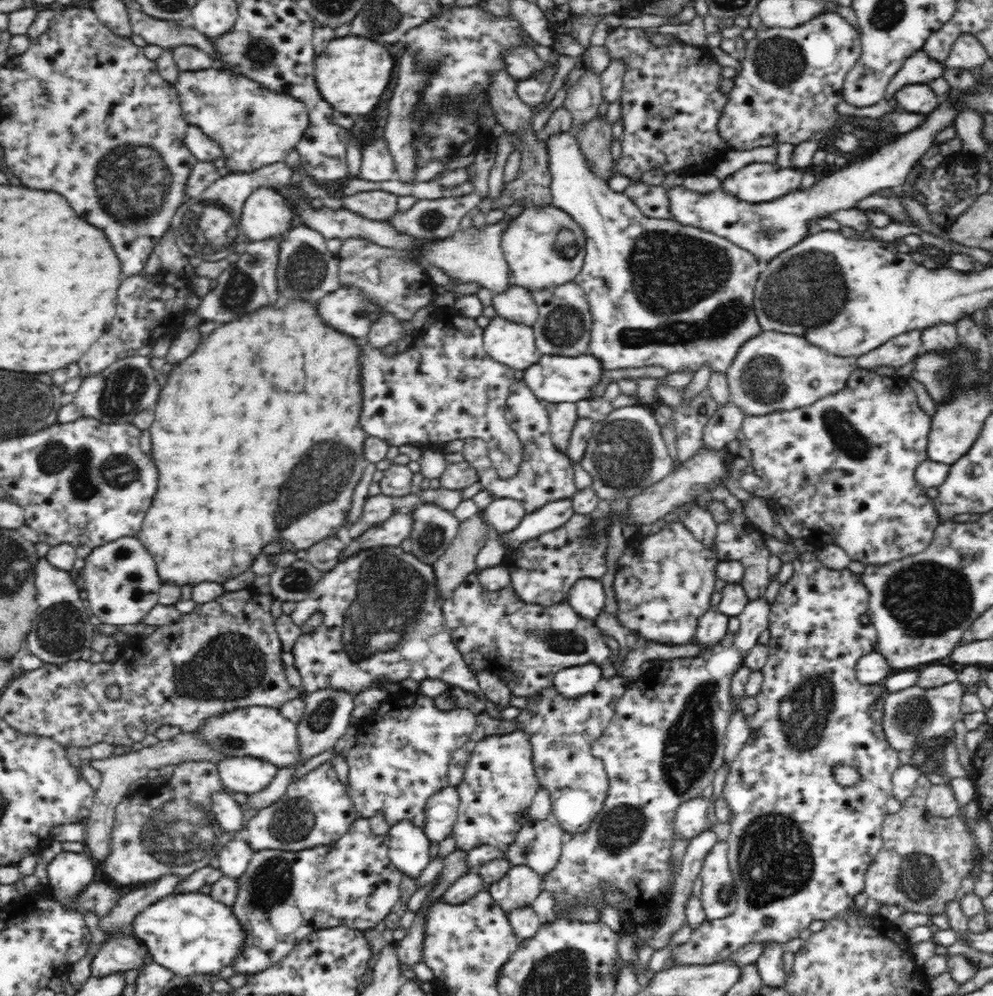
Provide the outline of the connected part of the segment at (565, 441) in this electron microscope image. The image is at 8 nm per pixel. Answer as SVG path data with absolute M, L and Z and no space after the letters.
M571 402L545 403L545 409L550 421L551 441L555 448L565 452L569 445L572 430L574 430L574 424L580 417L576 405Z

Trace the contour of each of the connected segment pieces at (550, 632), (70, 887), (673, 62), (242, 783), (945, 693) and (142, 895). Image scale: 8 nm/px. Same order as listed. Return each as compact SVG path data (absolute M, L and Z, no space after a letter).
M471 573L450 596L442 600L441 608L453 643L473 672L486 670L499 677L510 689L512 696L530 697L544 688L553 687L554 674L558 670L588 663L600 666L611 655L602 637L602 630L595 626L595 622L580 619L567 600L555 605L542 607L539 604L524 603L515 595L511 584L502 590L485 590L480 585L478 575Z
M63 851L47 866L48 887L61 900L62 905L70 905L76 896L96 876L96 866L85 852Z
M624 27L610 29L605 46L611 59L619 58L626 65L619 99L624 124L624 133L620 138L623 152L610 168L612 176L640 179L644 172L655 167L669 173L687 171L694 164L699 172L704 172L702 168L706 160L712 159L714 162L721 154L730 151L717 128L718 118L727 104L726 94L720 91L723 67L715 61L708 48L699 49L682 41L655 46L646 39L643 29Z
M230 756L216 761L228 792L253 795L264 790L277 775L278 767L252 756Z
M958 680L935 688L909 687L899 692L887 693L883 697L883 731L890 746L897 751L914 752L918 740L934 740L951 735L954 722L962 720L962 698L966 692Z
M166 875L158 879L158 882L150 882L118 900L114 905L112 912L109 912L104 918L100 918L99 926L103 932L114 932L124 928L126 924L132 922L140 910L147 906L162 900L164 896L174 893L174 888L186 880L186 877L176 875Z

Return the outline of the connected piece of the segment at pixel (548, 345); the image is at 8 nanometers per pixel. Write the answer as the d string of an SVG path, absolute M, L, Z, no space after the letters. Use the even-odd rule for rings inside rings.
M566 280L566 284L530 290L530 294L538 307L538 318L532 326L538 351L542 355L552 356L591 356L589 345L592 319L587 296L581 285Z

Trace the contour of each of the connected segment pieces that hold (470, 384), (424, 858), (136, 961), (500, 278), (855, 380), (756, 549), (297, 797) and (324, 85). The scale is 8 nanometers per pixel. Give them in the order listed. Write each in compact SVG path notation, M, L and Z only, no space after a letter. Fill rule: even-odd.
M439 312L435 313L434 322L430 324L430 328L422 328L422 332L413 332L410 344L406 344L406 348L402 348L402 352L386 352L386 348L376 349L369 344L367 340L360 340L360 356L359 362L359 384L362 387L362 412L360 412L359 420L362 430L367 436L387 441L392 446L404 446L404 444L436 444L436 442L454 442L454 440L475 439L488 447L488 457L490 463L494 467L496 474L502 480L514 478L518 472L518 466L522 462L522 454L524 448L520 443L520 437L514 432L507 423L505 417L506 400L510 396L510 388L514 382L514 369L500 364L497 360L487 355L483 348L482 332L483 328L478 326L476 319L462 317L461 315L452 318L442 317Z
M401 820L394 824L387 834L389 837L389 857L392 864L404 875L413 879L428 866L430 862L430 842L425 836L423 828L419 828L410 822L410 820Z
M134 937L105 940L91 963L91 976L104 978L112 972L128 972L144 964L146 948Z
M502 221L485 225L484 228L472 225L465 230L458 229L448 239L424 243L420 246L421 255L425 256L430 266L442 268L456 285L475 282L479 288L488 288L493 295L502 294L513 285L509 274L511 270L502 252L502 230Z
M857 368L850 374L846 388L842 388L840 392L822 396L814 404L794 408L794 410L770 412L764 414L764 416L746 415L740 430L744 432L747 446L752 450L752 466L754 466L754 474L750 474L746 478L740 476L740 486L756 497L766 498L772 512L778 514L779 523L783 526L783 529L794 539L806 538L812 543L838 545L838 547L846 550L846 555L850 557L851 561L861 562L865 566L891 564L894 560L921 554L925 552L926 548L929 548L940 525L940 520L938 520L938 511L934 510L931 498L926 495L926 489L923 489L916 482L914 472L916 472L918 464L927 459L930 416L918 405L916 393L908 385L904 373L896 376L886 376L878 375L875 371ZM742 480L758 480L758 484L742 484Z
M724 484L706 493L705 497L724 502L730 513L730 518L727 522L717 524L716 550L714 552L716 552L718 561L738 561L738 563L742 563L746 572L739 584L746 590L749 601L754 601L760 597L764 598L772 577L770 572L768 572L771 551L766 546L761 530L746 517L744 509L742 509L742 501L730 494Z
M326 762L290 784L284 796L280 796L274 804L267 805L266 808L260 808L256 815L248 820L247 843L253 852L266 850L266 848L298 852L298 850L314 848L318 845L332 844L338 838L345 836L354 820L359 818L346 786L342 785L338 779L334 767Z
M348 34L331 40L315 59L315 82L324 101L337 113L348 117L368 114L378 105L382 90L386 90L394 62L388 50L364 36Z

